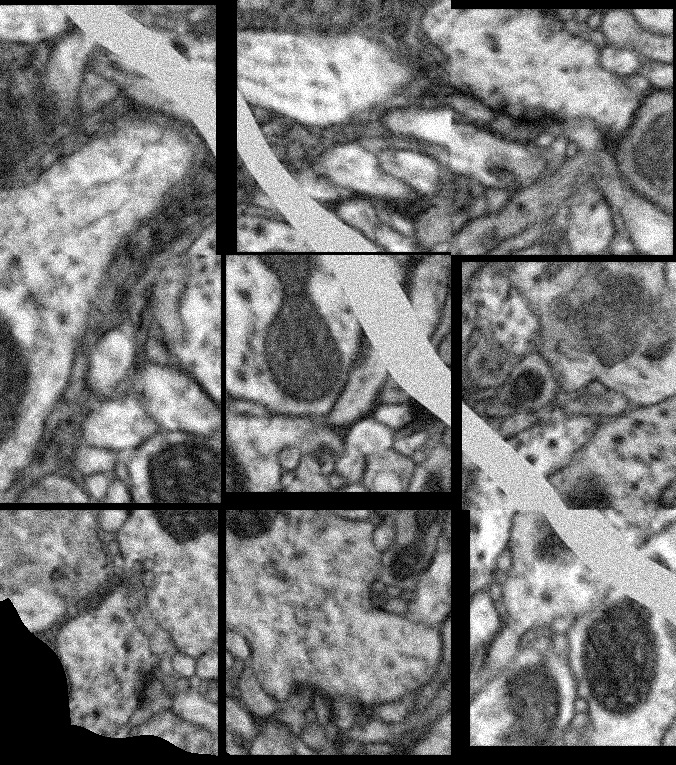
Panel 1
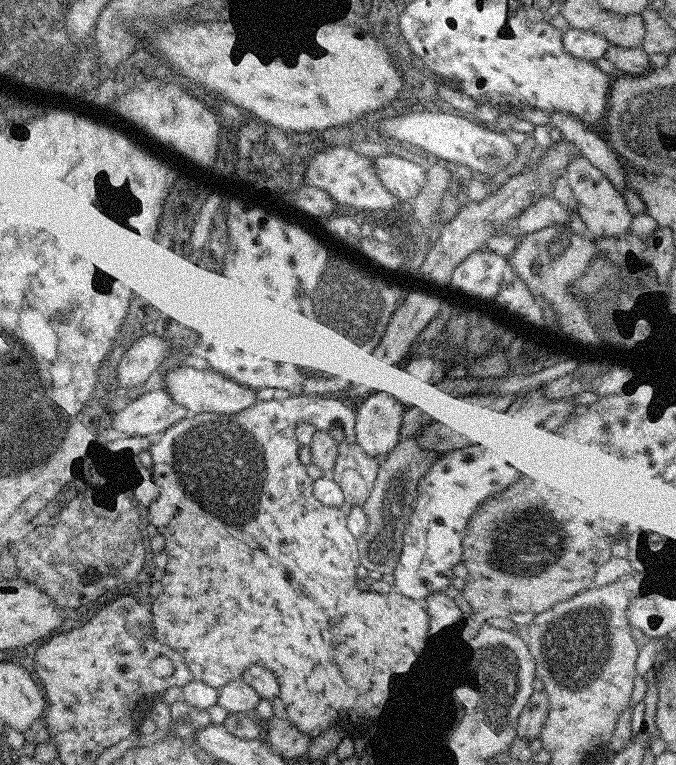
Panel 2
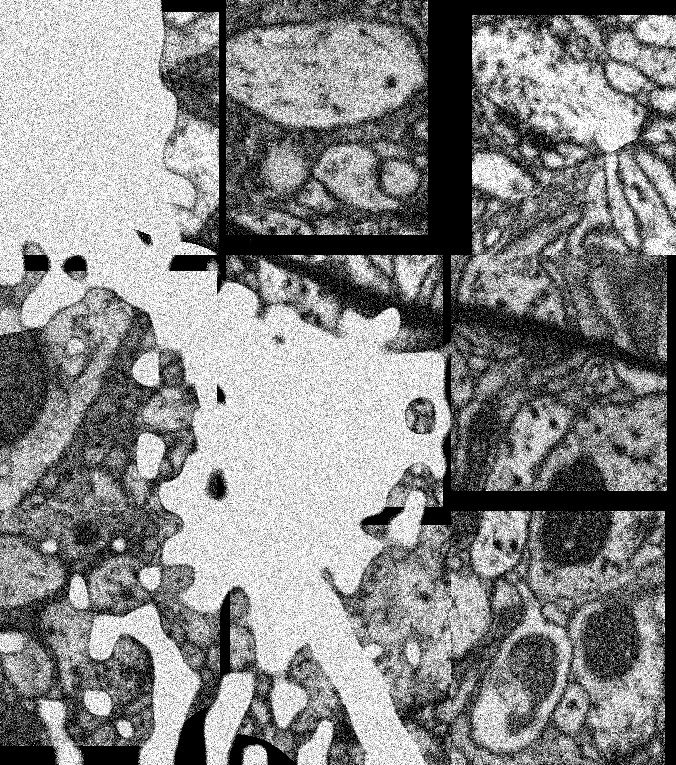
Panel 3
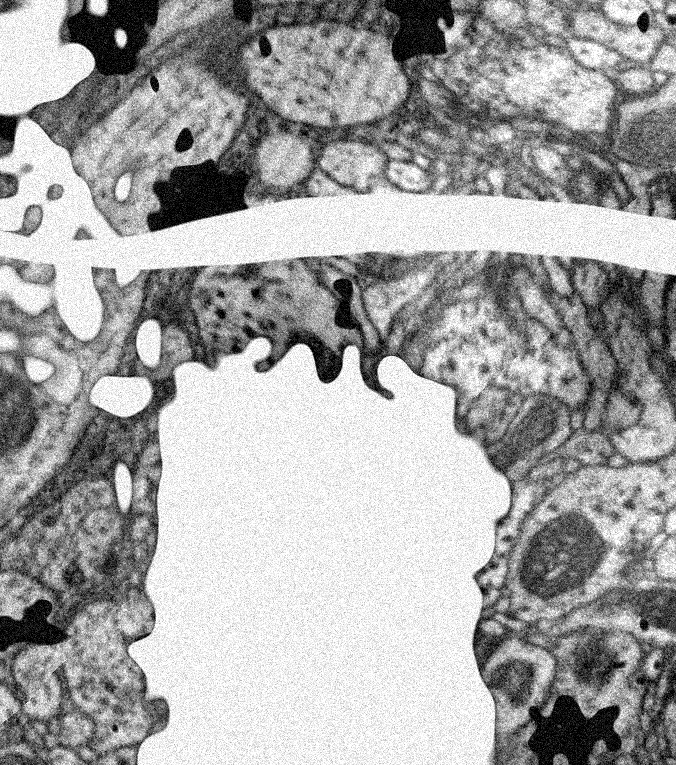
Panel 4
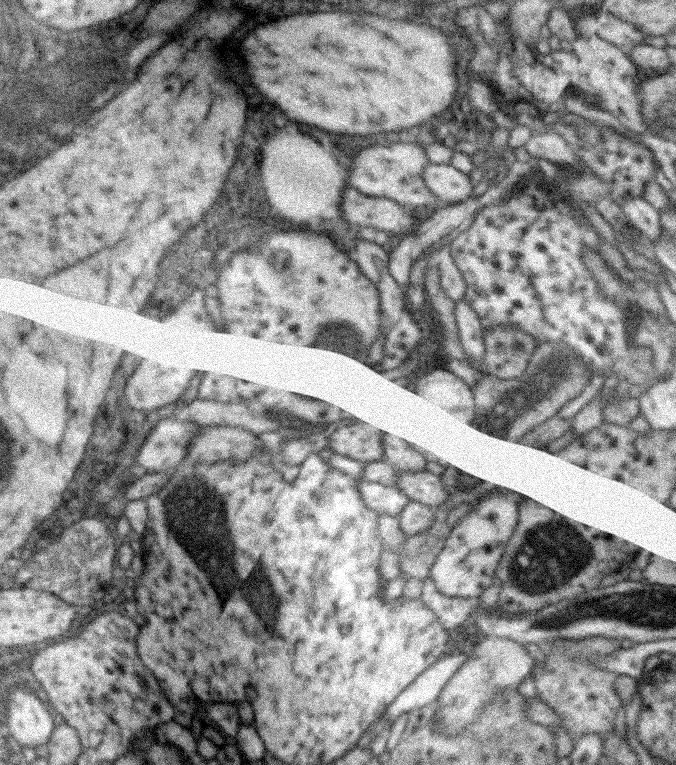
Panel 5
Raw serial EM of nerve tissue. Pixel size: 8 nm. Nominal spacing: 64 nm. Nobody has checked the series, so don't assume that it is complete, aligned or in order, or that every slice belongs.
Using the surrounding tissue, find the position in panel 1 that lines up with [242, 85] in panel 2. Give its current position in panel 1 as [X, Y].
[272, 89]

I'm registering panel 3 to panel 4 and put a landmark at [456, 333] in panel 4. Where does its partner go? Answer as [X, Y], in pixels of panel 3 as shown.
[483, 272]

